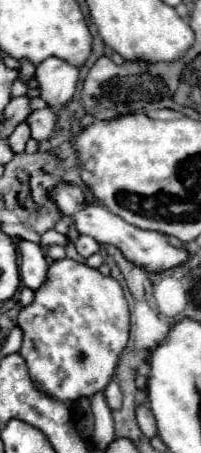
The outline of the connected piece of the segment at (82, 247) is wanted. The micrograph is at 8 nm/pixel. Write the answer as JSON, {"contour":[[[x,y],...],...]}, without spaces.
{"contour":[[[79,236],[79,240],[75,242],[75,248],[77,248],[77,252],[79,252],[81,256],[85,256],[85,258],[101,250],[101,246],[97,244],[97,240],[93,240],[91,236]]]}

